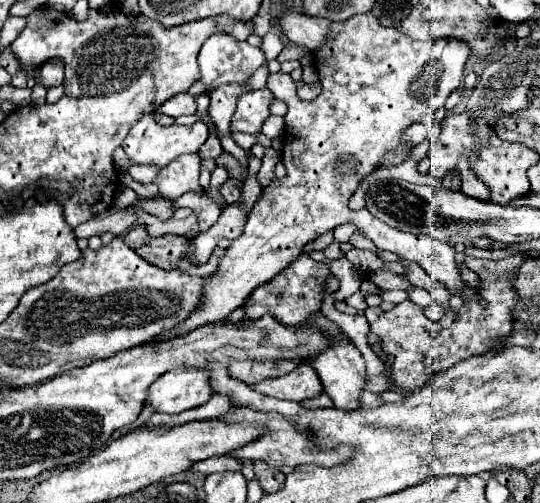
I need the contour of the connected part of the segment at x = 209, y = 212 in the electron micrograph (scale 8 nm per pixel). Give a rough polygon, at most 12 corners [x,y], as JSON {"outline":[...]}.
{"outline":[[204,190],[184,194],[175,210],[188,207],[198,216],[200,232],[208,230],[222,212]]}

